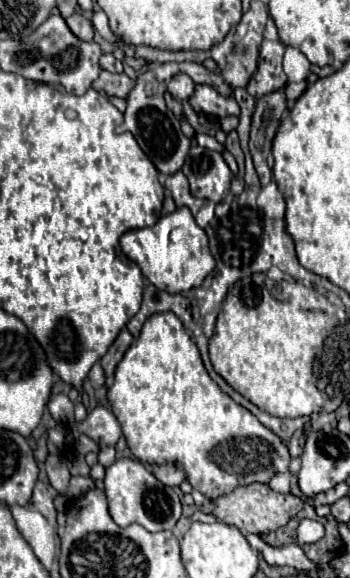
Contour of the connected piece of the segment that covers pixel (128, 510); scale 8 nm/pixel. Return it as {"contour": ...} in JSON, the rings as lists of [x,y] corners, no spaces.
{"contour":[[[120,458],[106,468],[104,492],[108,498],[110,516],[122,528],[138,522],[140,526],[144,526],[150,532],[172,530],[182,514],[178,494],[170,486],[162,484],[152,472],[148,472],[144,468],[142,462],[138,462],[134,458]]]}

